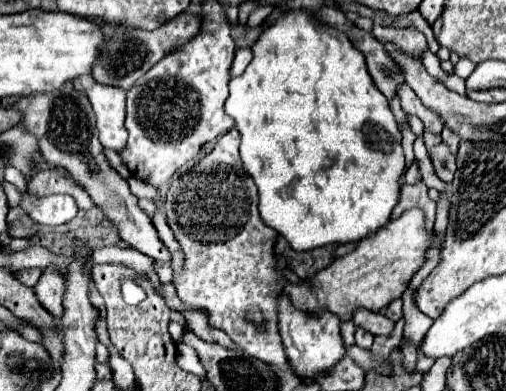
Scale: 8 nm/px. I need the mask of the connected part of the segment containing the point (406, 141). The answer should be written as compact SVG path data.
M409 126L400 127L402 133L402 147L404 155L406 155L406 167L410 167L414 163L413 145L417 136L411 131Z

